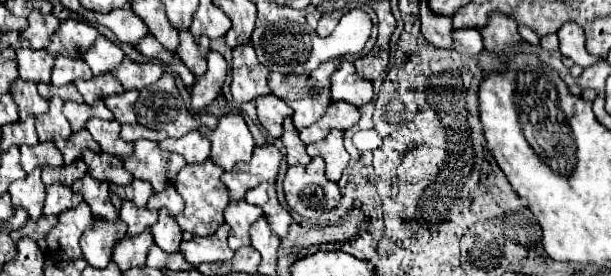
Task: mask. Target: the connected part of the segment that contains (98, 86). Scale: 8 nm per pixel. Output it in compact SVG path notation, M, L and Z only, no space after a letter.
M99 75L99 77L91 77L89 81L77 79L75 81L79 93L85 97L85 101L91 105L95 99L105 99L107 95L115 95L115 93L123 93L125 89L121 87L121 83L111 75Z

